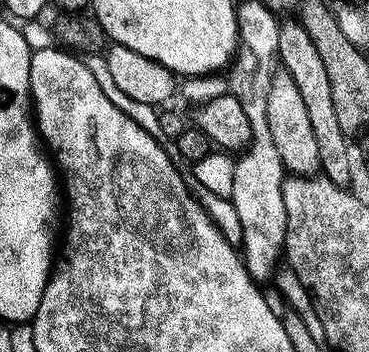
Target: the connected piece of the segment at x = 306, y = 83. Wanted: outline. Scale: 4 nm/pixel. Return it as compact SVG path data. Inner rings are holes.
M298 20L284 21L279 27L279 61L286 73L293 76L297 88L301 88L301 96L305 99L305 108L309 108L309 121L313 124L313 133L317 135L317 148L321 152L322 173L329 181L344 188L351 182L351 146L349 136L341 128L337 120L337 107L333 105L333 87L329 85L329 72L325 72L325 64L321 60L321 52L317 52L317 44L313 44L313 36L303 23Z

